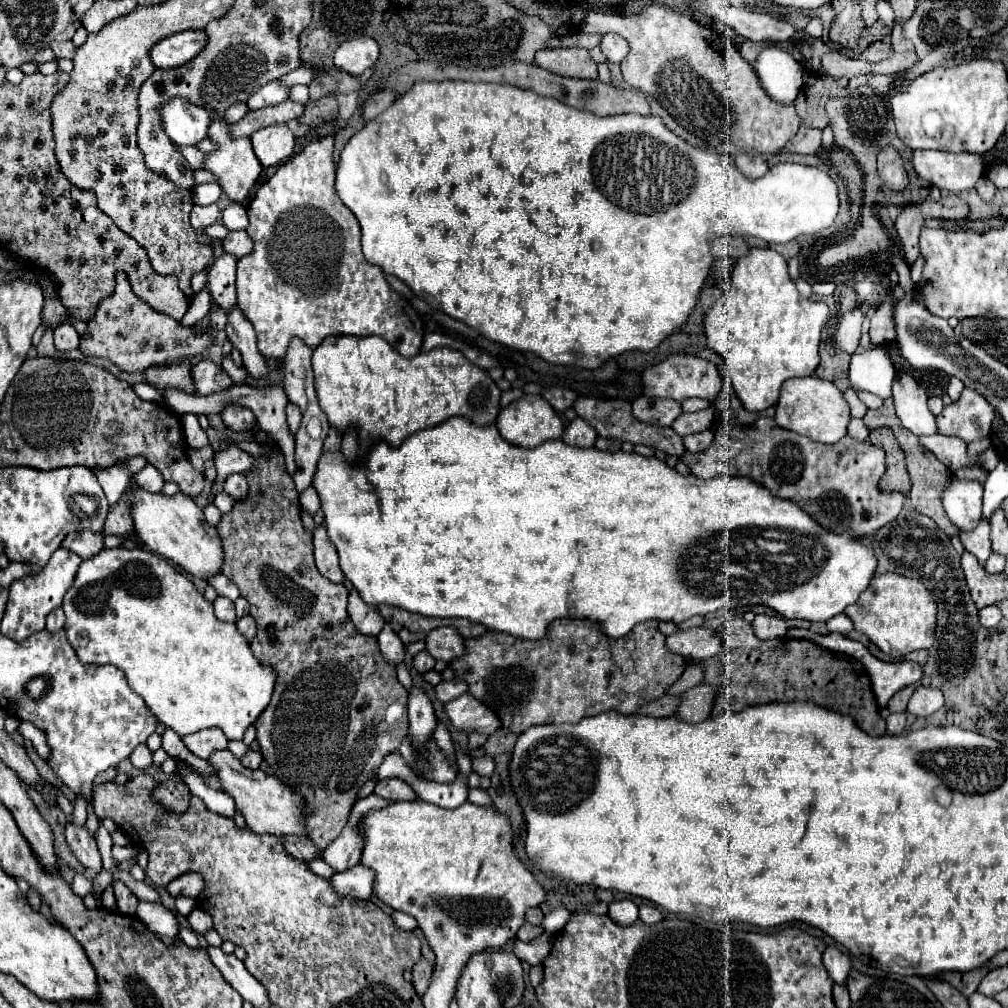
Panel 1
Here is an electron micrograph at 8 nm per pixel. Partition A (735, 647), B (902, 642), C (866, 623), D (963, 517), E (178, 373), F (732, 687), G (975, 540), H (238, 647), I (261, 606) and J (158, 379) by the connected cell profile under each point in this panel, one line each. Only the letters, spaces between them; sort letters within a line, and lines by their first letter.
A F
B C
D
E J
G
H
I

